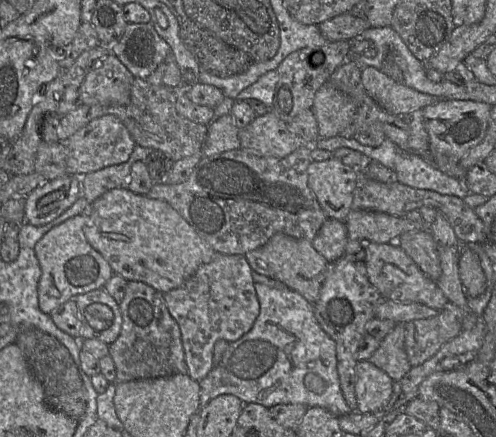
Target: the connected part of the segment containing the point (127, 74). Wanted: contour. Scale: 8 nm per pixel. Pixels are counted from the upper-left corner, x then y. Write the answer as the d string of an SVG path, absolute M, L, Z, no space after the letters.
M110 52L96 61L81 86L81 104L128 105L135 77L126 66Z

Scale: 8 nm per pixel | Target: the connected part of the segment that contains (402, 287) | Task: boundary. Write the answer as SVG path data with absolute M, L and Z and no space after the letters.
M349 239L345 255L358 255L360 252L365 254L364 265L368 280L384 299L401 303L422 304L439 311L447 306L448 299L437 282L428 277L395 243L379 244Z

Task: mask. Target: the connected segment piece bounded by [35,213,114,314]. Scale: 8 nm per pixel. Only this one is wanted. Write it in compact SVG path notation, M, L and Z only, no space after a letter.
M86 213L71 217L46 232L35 245L35 255L41 267L38 303L43 313L50 314L78 294L103 288L114 274L109 263L88 243L84 235L87 219Z

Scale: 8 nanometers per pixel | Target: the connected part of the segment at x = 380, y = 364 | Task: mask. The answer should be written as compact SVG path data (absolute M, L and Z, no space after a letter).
M397 323L382 340L369 361L395 382L412 368L405 351L405 324Z

